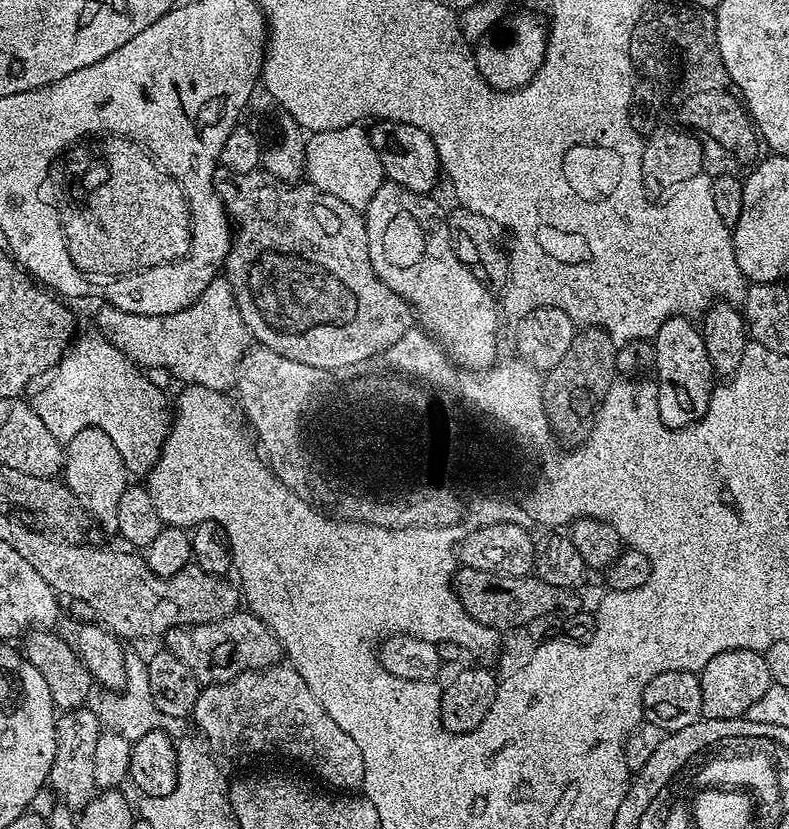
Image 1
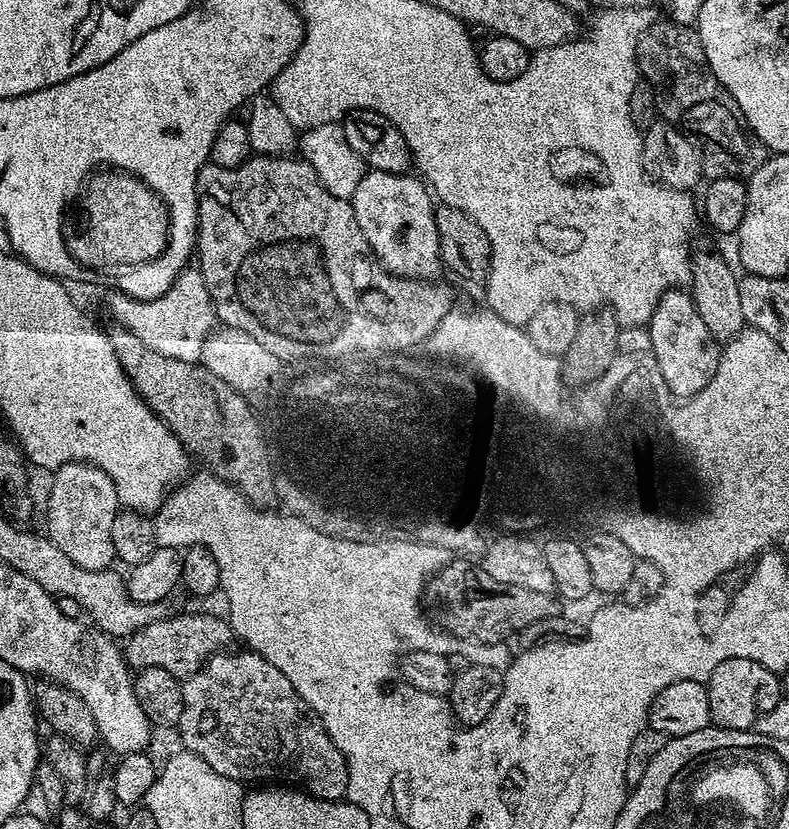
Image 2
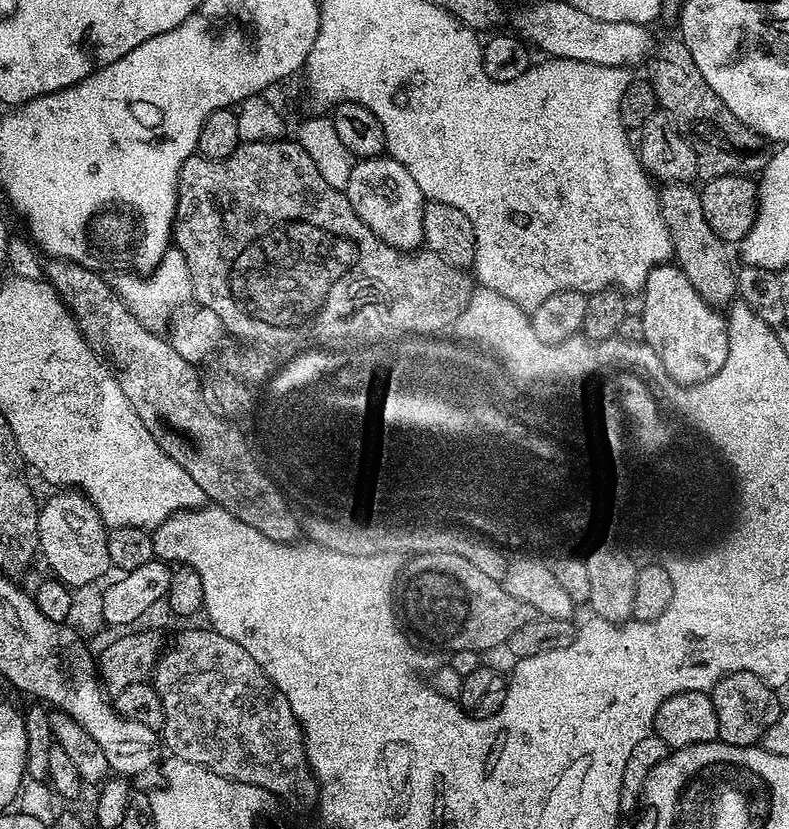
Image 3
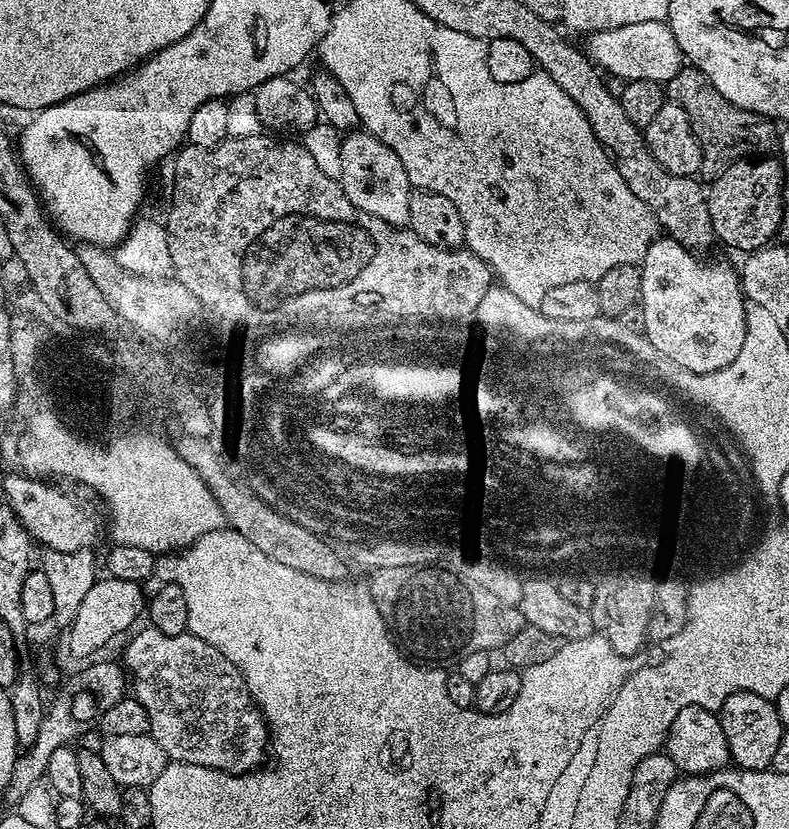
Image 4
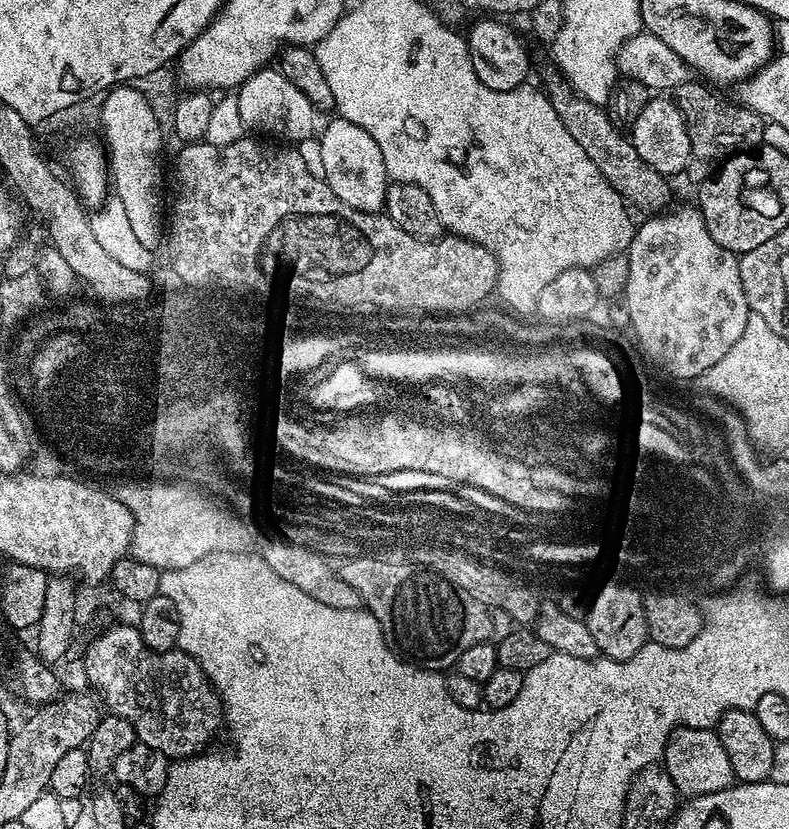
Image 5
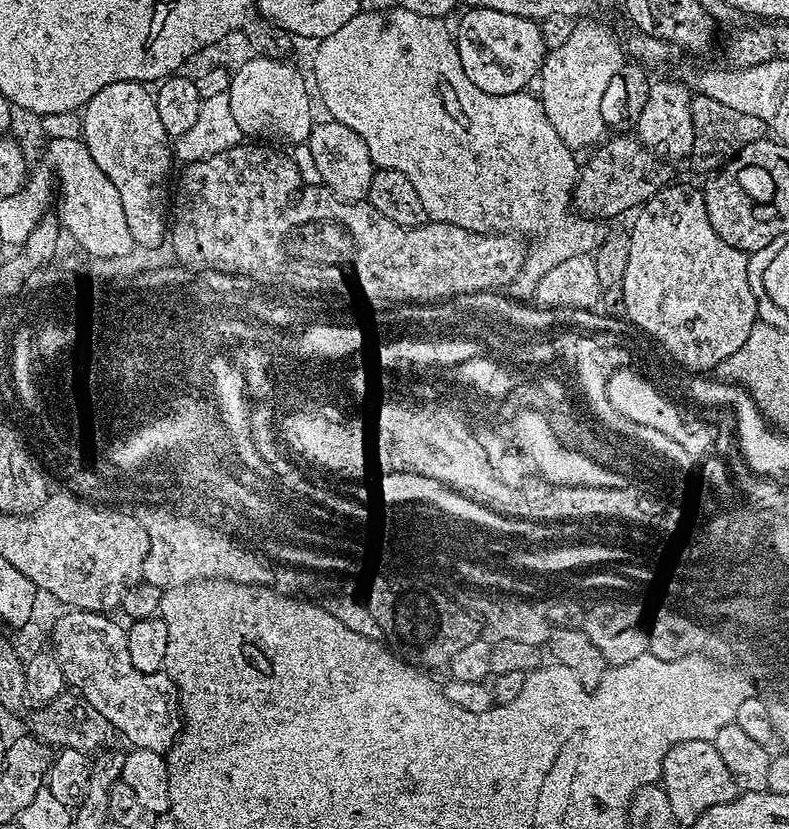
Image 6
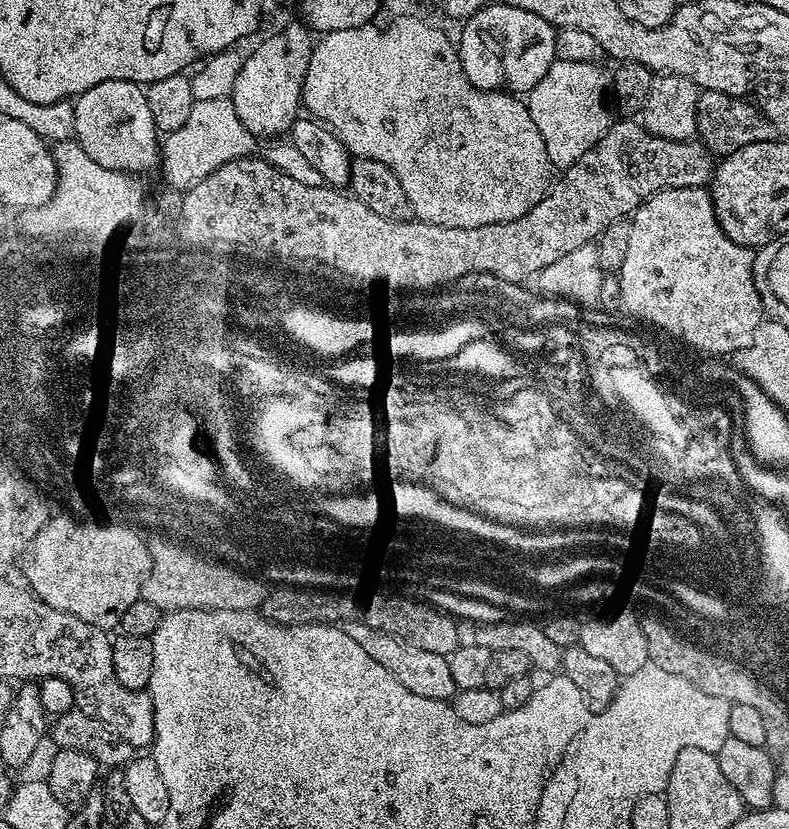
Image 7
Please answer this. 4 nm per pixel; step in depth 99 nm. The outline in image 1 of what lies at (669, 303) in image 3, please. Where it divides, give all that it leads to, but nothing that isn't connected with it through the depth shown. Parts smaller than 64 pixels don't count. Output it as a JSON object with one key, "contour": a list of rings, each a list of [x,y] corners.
{"contour":[[[672,316],[662,322],[654,338],[654,345],[658,414],[667,428],[688,428],[706,414],[714,387],[714,373],[710,366],[710,354],[706,354],[704,335],[689,317]]]}

